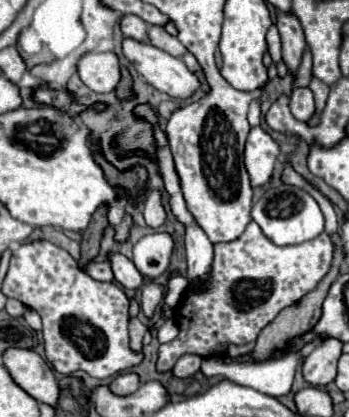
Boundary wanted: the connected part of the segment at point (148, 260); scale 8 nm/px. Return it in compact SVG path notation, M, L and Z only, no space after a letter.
M149 234L135 244L133 264L143 276L153 280L163 272L167 272L171 252L173 252L173 240L169 234Z

